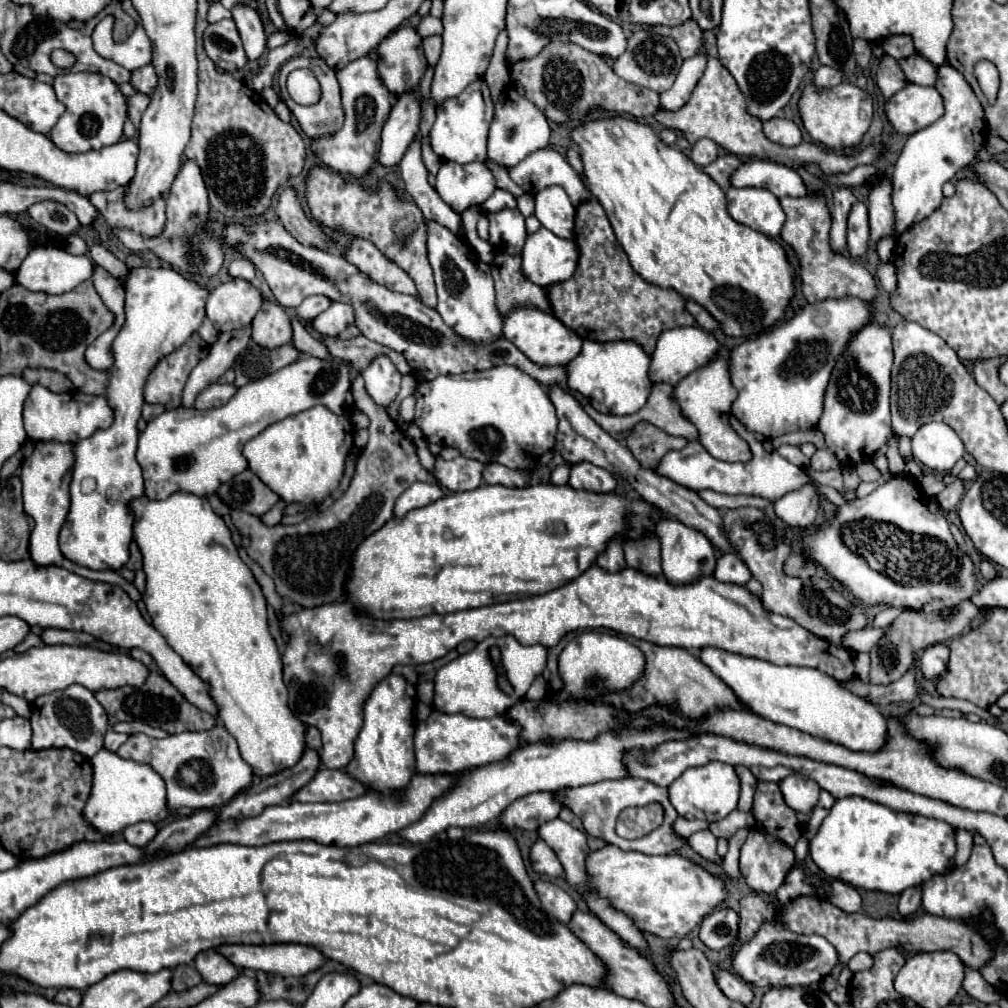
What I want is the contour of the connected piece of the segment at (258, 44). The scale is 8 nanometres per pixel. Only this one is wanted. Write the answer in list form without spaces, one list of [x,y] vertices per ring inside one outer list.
[[[237,3],[231,9],[231,15],[233,15],[233,21],[241,35],[241,41],[245,45],[245,53],[247,53],[249,61],[257,61],[263,55],[265,45],[267,45],[259,13],[253,7],[249,7],[247,3]]]

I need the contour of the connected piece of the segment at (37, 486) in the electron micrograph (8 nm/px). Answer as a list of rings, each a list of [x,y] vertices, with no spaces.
[[[37,441],[35,443],[35,451],[31,457],[27,457],[21,465],[21,481],[23,481],[23,503],[25,503],[25,513],[33,517],[35,527],[31,533],[31,543],[29,543],[29,551],[31,551],[31,559],[35,561],[35,565],[59,565],[71,573],[77,573],[81,577],[87,579],[95,579],[95,581],[103,581],[109,585],[117,585],[119,589],[123,589],[131,599],[139,601],[141,593],[133,587],[133,583],[127,583],[119,573],[115,571],[93,571],[87,567],[81,567],[73,561],[69,561],[57,543],[59,537],[59,529],[65,523],[67,511],[69,511],[69,483],[71,483],[71,475],[73,475],[73,465],[75,465],[75,443],[59,443],[59,441]]]

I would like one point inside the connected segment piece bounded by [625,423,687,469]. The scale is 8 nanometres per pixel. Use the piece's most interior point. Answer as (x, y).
(648, 444)

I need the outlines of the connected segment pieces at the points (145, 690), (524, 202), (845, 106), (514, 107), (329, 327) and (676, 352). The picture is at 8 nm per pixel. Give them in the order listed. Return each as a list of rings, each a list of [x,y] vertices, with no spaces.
[[[149,671],[145,685],[139,687],[139,697],[135,697],[135,687],[119,687],[119,689],[101,689],[95,691],[97,701],[105,707],[109,715],[109,723],[115,725],[119,721],[141,721],[151,727],[161,727],[167,733],[183,733],[183,731],[209,731],[217,725],[217,719],[207,711],[191,705],[159,671]]]
[[[523,193],[523,195],[517,199],[517,203],[519,203],[519,211],[523,213],[523,217],[529,217],[529,215],[533,213],[533,209],[535,209],[533,195],[529,195],[529,193]]]
[[[843,81],[833,89],[817,91],[815,85],[807,85],[799,99],[799,111],[805,129],[809,135],[833,151],[843,151],[857,147],[867,133],[873,119],[873,101],[867,91],[861,91],[857,85]]]
[[[509,85],[501,93],[499,103],[495,107],[495,117],[493,117],[491,129],[489,129],[489,151],[487,151],[487,157],[507,169],[511,165],[517,165],[529,153],[547,147],[549,133],[551,133],[551,129],[549,129],[547,117],[541,113],[541,109],[533,101],[529,101],[527,97],[519,95],[515,85]]]
[[[331,303],[327,311],[313,319],[315,331],[329,337],[337,337],[351,325],[355,325],[355,309],[347,303]]]
[[[683,327],[683,329],[667,329],[661,333],[655,353],[651,355],[651,367],[649,367],[649,377],[653,383],[665,382],[675,385],[675,375],[679,373],[681,377],[689,375],[691,371],[709,365],[713,359],[717,359],[719,353],[719,343],[717,339],[699,327]]]

